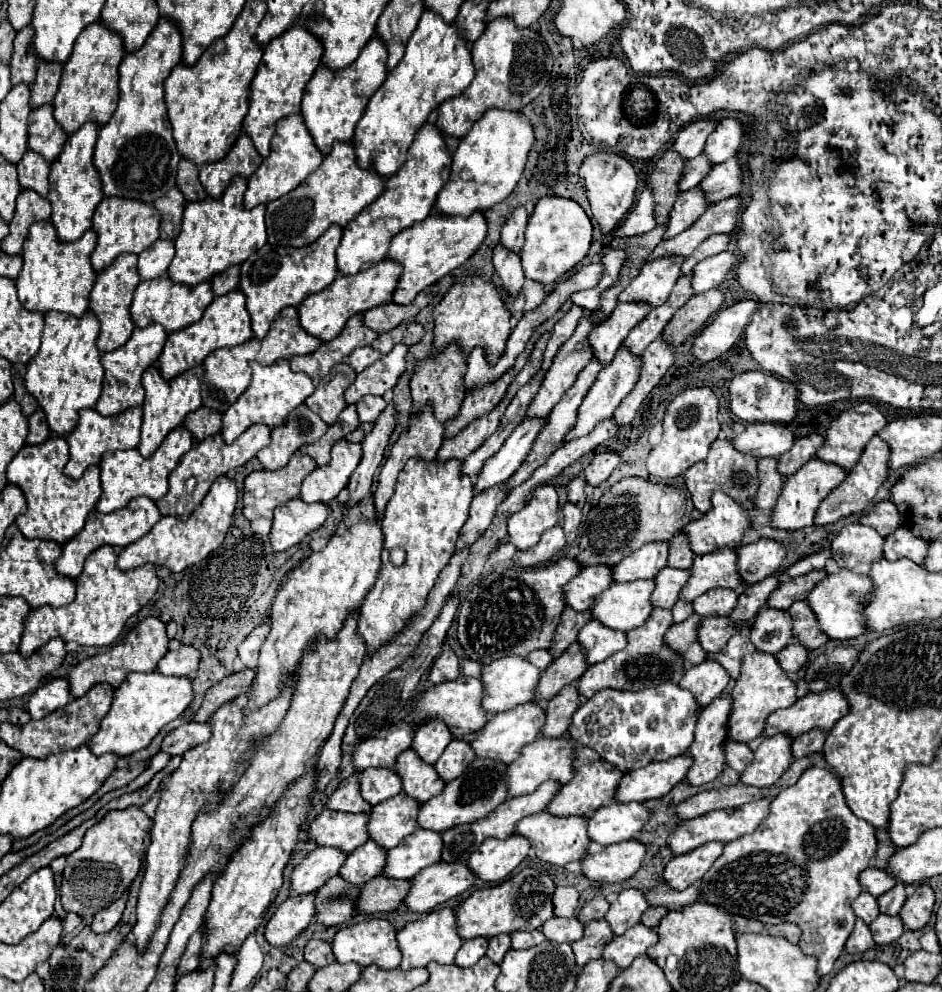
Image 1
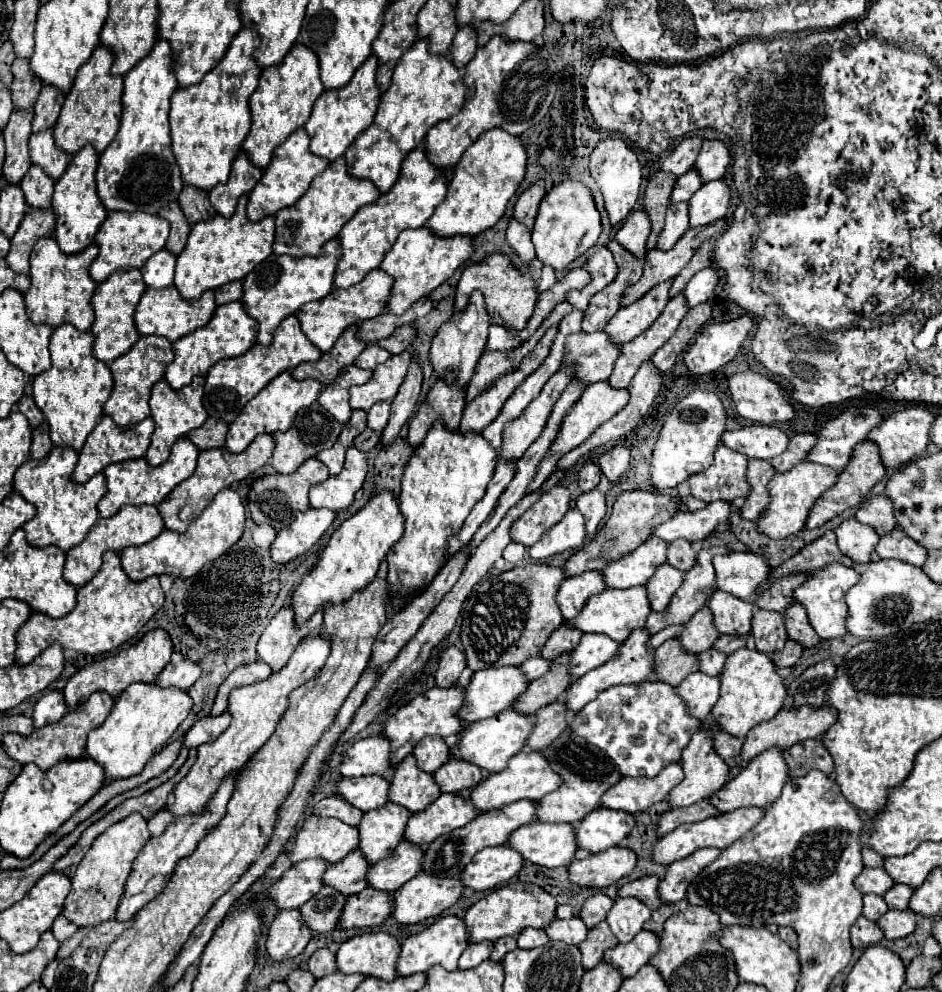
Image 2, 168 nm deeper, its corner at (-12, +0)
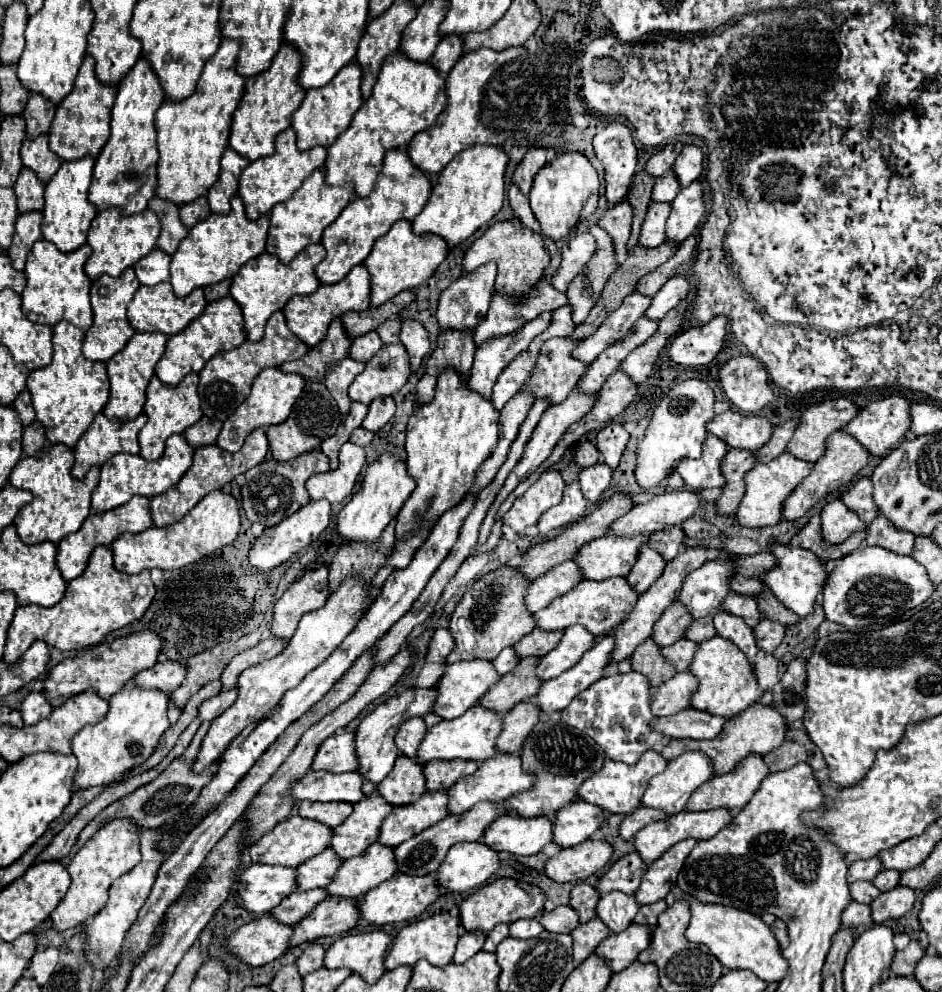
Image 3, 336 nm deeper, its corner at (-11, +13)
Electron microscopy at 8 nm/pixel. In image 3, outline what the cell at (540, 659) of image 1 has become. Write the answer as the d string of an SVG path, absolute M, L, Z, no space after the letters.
M511 646L511 648L505 648L495 660L493 660L493 664L495 664L495 668L501 672L501 674L507 674L507 672L511 672L517 664L519 664L519 656L515 654L517 650Z

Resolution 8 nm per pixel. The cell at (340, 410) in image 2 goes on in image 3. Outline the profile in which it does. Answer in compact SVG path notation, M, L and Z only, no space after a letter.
M347 356L345 360L333 364L327 370L327 374L325 374L325 386L329 388L329 394L335 398L337 406L339 406L339 410L343 414L347 414L349 412L349 406L351 406L351 400L347 396L347 388L349 388L349 384L353 382L353 378L363 368L365 368L363 362L357 362L357 360L353 360L353 358Z

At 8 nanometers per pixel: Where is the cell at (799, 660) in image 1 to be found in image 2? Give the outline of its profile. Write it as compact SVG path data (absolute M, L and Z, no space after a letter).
M788 639L782 651L774 651L772 653L772 663L776 667L792 667L802 655L802 645L798 645L796 641Z

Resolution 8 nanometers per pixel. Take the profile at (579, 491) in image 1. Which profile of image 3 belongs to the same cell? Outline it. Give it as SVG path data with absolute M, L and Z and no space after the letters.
M585 440L579 444L577 448L577 454L575 454L575 462L581 466L581 468L587 468L587 466L593 466L599 462L599 450L593 442Z

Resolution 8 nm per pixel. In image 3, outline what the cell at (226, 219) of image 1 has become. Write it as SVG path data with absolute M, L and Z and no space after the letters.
M235 194L231 198L229 214L211 214L189 230L189 236L181 240L177 252L171 256L171 286L177 296L187 296L195 288L205 288L209 284L231 278L239 268L265 252L265 240L269 230L269 216L249 220L241 198Z

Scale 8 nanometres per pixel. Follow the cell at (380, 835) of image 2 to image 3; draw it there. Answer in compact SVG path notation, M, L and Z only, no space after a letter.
M373 792L373 796L363 798L353 806L353 814L341 826L333 828L331 848L343 860L361 856L369 844L377 842L381 824L389 812L393 812L393 806L381 794Z

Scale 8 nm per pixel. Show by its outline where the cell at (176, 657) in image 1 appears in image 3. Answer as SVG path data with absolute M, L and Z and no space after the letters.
M167 660L157 662L153 668L143 670L135 676L135 684L141 688L159 688L163 692L173 692L185 680L185 664Z

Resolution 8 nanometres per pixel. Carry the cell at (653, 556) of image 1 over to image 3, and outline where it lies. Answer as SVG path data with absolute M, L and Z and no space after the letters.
M647 534L637 536L601 536L581 548L575 562L587 580L605 580L611 576L627 576L637 562L637 552L649 542Z

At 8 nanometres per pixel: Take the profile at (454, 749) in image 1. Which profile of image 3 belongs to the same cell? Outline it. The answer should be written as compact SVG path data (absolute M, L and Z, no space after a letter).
M433 760L433 764L425 764L423 774L427 778L427 790L447 790L475 770L477 762L473 760Z

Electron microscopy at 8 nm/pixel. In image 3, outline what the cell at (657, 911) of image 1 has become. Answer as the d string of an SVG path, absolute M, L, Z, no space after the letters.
M657 900L655 904L647 904L647 906L641 906L641 910L637 912L635 920L637 924L645 924L649 928L655 928L657 926L657 916L667 910L667 902L665 900Z

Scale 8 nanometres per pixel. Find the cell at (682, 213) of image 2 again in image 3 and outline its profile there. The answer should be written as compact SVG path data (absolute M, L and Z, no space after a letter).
M651 204L641 228L639 244L647 248L655 248L665 242L665 220L669 218L671 204Z

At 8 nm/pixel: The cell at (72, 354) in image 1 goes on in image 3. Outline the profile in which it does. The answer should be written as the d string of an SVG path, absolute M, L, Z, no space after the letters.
M61 320L53 326L53 362L45 368L33 370L27 378L37 420L45 426L47 440L73 448L81 434L89 428L95 414L103 410L109 400L109 376L105 362L91 362L83 356L81 346L85 332Z

